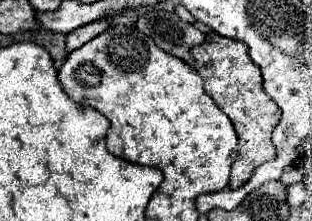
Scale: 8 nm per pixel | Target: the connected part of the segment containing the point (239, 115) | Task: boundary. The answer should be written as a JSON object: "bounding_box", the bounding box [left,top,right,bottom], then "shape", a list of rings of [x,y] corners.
{"bounding_box":[191,33,281,187],"shape":[[[207,33],[205,43],[193,47],[191,51],[193,61],[195,61],[195,71],[203,77],[205,81],[205,91],[209,93],[209,97],[219,105],[219,109],[233,121],[235,133],[239,137],[239,151],[235,157],[235,163],[231,167],[231,179],[229,179],[229,187],[241,187],[253,173],[255,167],[259,167],[265,161],[271,161],[275,157],[275,147],[271,143],[271,131],[275,127],[275,123],[279,121],[281,109],[277,107],[277,103],[263,91],[261,87],[261,71],[259,67],[253,63],[253,59],[249,57],[247,47],[241,41],[233,41],[229,37],[221,37],[217,33]]]}

